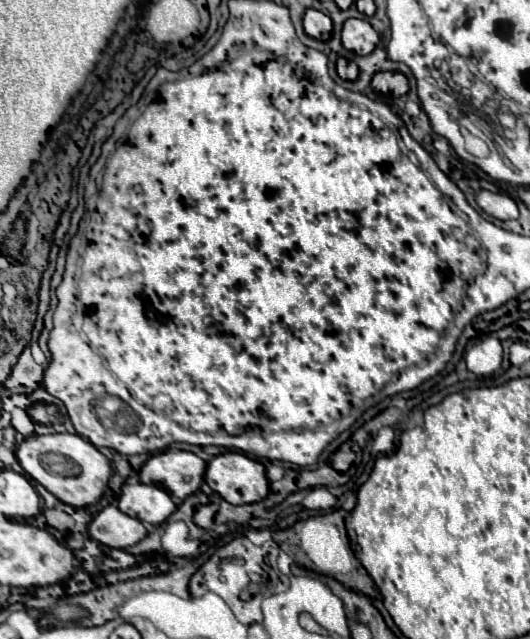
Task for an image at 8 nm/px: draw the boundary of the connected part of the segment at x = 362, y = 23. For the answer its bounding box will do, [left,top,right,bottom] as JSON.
[343,18,379,54]

